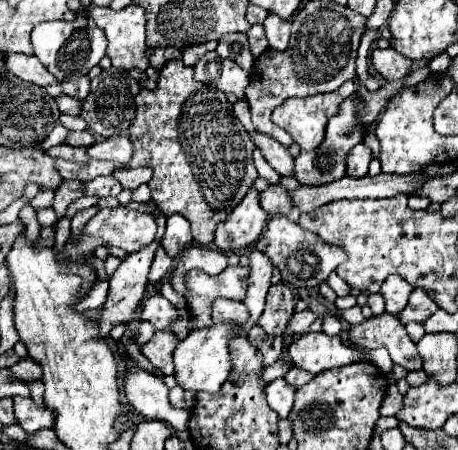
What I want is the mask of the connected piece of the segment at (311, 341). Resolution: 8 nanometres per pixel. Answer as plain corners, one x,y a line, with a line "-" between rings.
321,331
301,335
299,341
293,341
289,345
289,357
293,367
311,375
361,361
361,353
355,347
345,347
339,337
329,337

